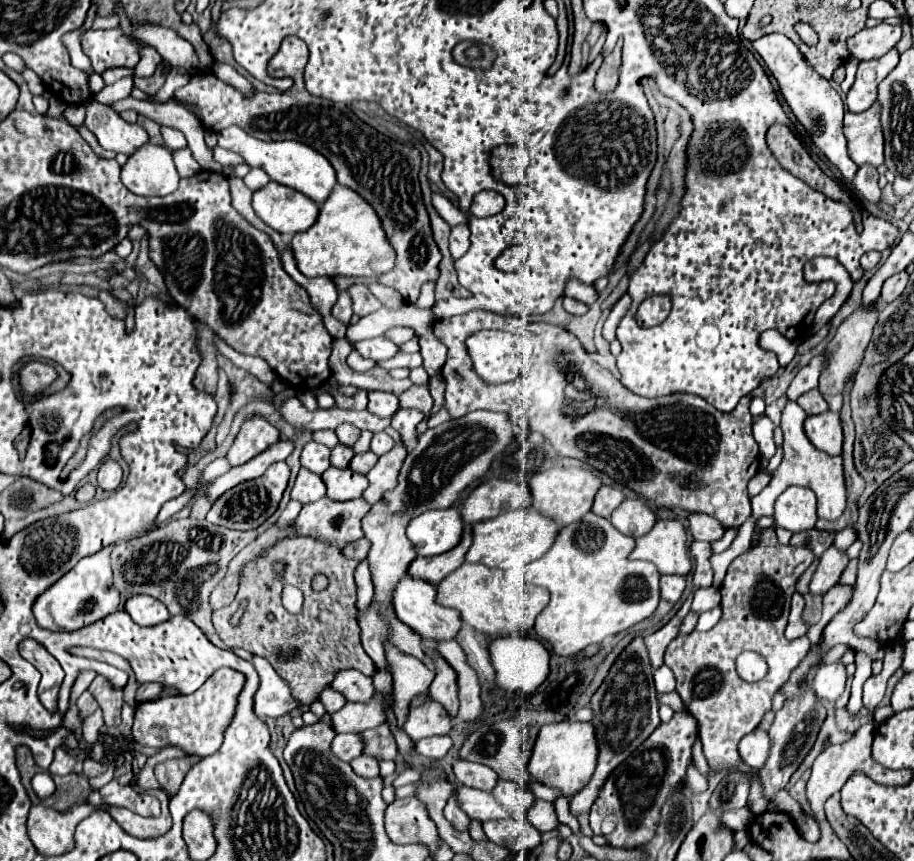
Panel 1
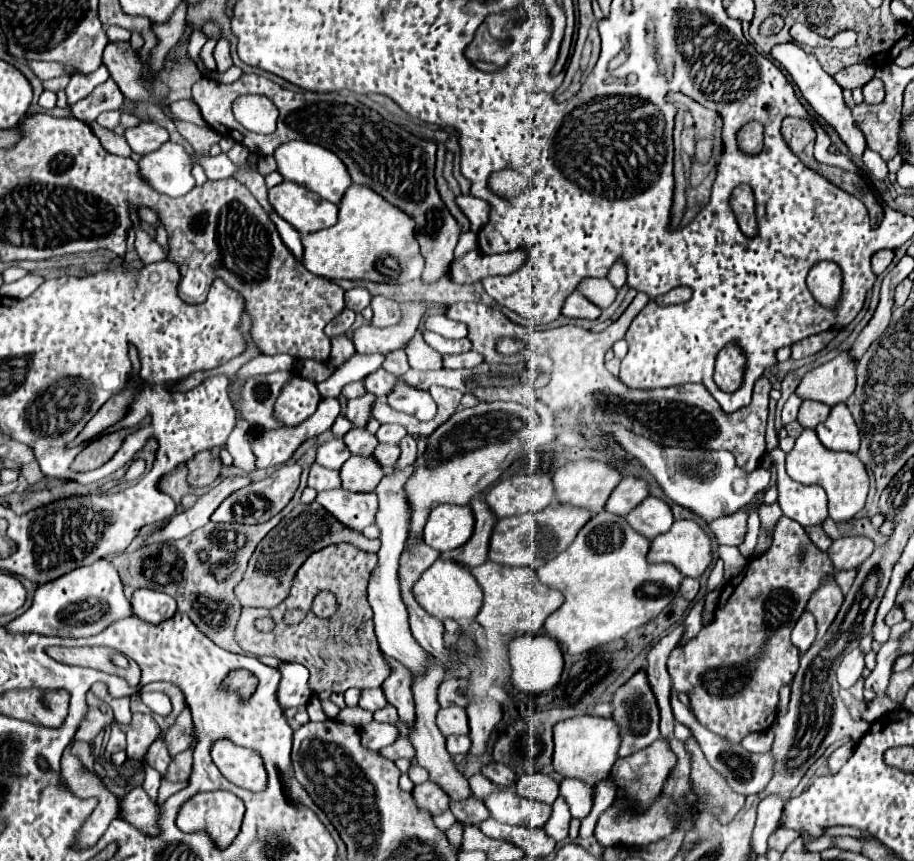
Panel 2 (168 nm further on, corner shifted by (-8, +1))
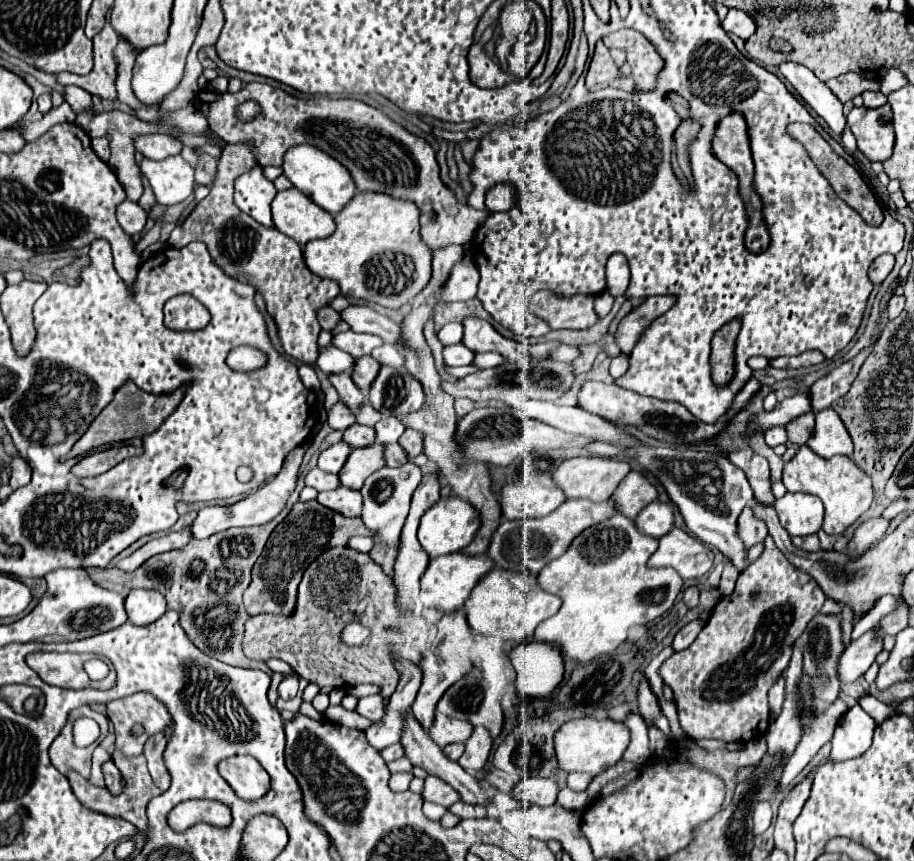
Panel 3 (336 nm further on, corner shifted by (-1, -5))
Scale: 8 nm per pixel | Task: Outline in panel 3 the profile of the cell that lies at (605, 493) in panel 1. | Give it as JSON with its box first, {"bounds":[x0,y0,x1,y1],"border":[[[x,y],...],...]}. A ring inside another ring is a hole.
{"bounds":[610,471,658,519],"border":[[[630,471],[610,497],[616,511],[624,517],[634,519],[648,503],[652,503],[658,497],[656,487],[638,471]]]}

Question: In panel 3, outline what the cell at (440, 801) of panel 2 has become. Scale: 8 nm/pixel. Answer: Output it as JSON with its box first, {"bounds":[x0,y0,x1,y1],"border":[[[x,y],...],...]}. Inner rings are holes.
{"bounds":[422,775,460,807],"border":[[[430,775],[430,777],[426,777],[424,791],[422,791],[422,799],[424,801],[438,803],[442,807],[450,807],[452,803],[456,803],[460,799],[460,795],[446,781],[442,781],[440,777]]]}

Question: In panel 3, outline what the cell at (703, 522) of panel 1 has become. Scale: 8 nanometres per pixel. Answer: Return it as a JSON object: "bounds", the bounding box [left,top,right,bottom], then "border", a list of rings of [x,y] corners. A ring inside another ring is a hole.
{"bounds":[738,507,768,549],"border":[[[746,507],[740,517],[738,517],[738,537],[742,539],[742,543],[746,545],[746,549],[750,549],[752,545],[756,543],[762,543],[768,535],[768,529],[766,529],[766,523],[756,519],[752,515],[752,509]]]}

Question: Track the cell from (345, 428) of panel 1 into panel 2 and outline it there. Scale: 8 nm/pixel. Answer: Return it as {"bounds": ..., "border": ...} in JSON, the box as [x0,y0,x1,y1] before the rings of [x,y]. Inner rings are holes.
{"bounds":[345,393,377,427],"border":[[[365,393],[365,395],[361,395],[361,397],[349,399],[347,411],[345,411],[347,419],[349,419],[351,423],[355,423],[355,427],[365,427],[367,421],[369,421],[371,407],[373,407],[375,399],[377,399],[377,397],[371,395],[371,393]]]}

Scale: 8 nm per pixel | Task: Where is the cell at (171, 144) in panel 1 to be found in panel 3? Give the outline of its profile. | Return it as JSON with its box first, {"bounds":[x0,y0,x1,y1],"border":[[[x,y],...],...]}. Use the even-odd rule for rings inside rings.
{"bounds":[234,167,276,227],"border":[[[260,167],[242,173],[234,181],[234,203],[266,227],[274,227],[270,203],[276,193],[276,187],[262,175]]]}

